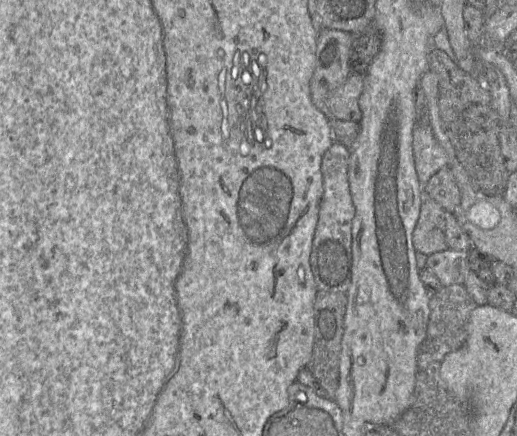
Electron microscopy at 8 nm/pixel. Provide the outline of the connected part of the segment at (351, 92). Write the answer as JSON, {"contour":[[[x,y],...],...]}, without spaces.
{"contour":[[[350,74],[344,84],[329,93],[327,107],[332,121],[361,121],[359,97],[363,86],[364,75]]]}

